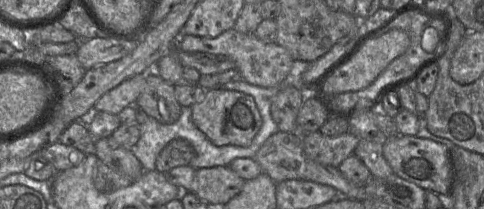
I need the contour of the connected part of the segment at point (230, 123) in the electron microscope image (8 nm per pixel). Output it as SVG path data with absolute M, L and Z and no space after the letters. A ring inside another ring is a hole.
M223 88L206 90L204 97L192 105L194 124L217 146L249 146L262 127L262 117L255 99L239 91Z

